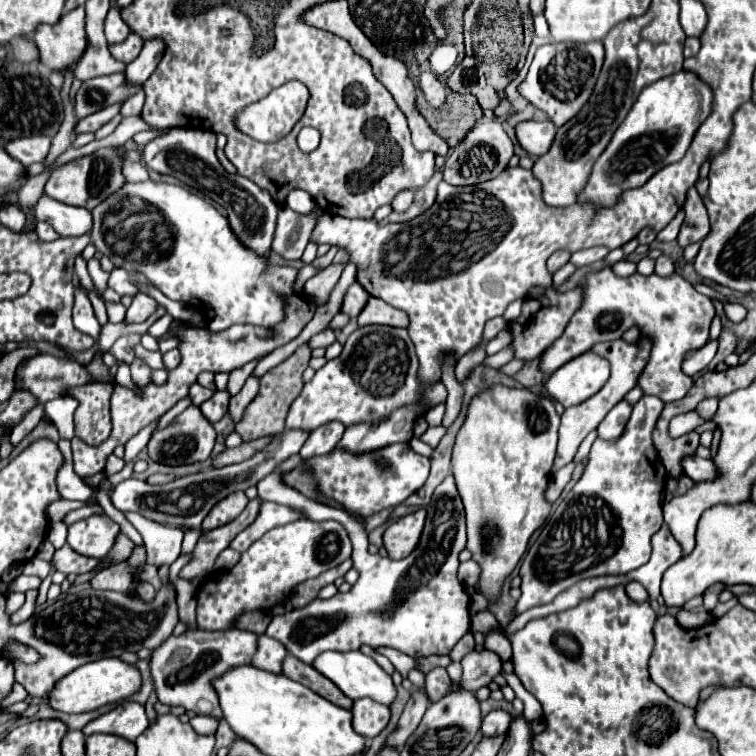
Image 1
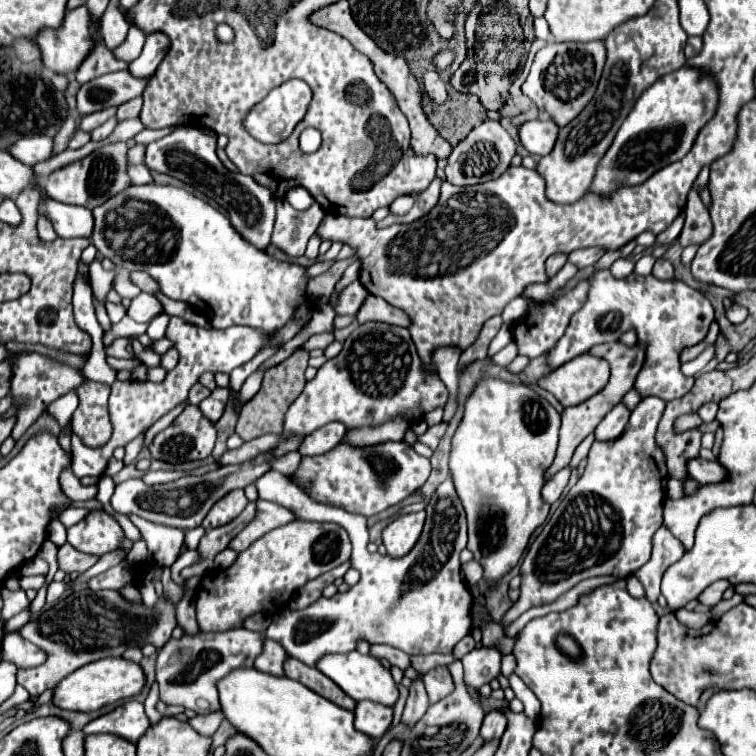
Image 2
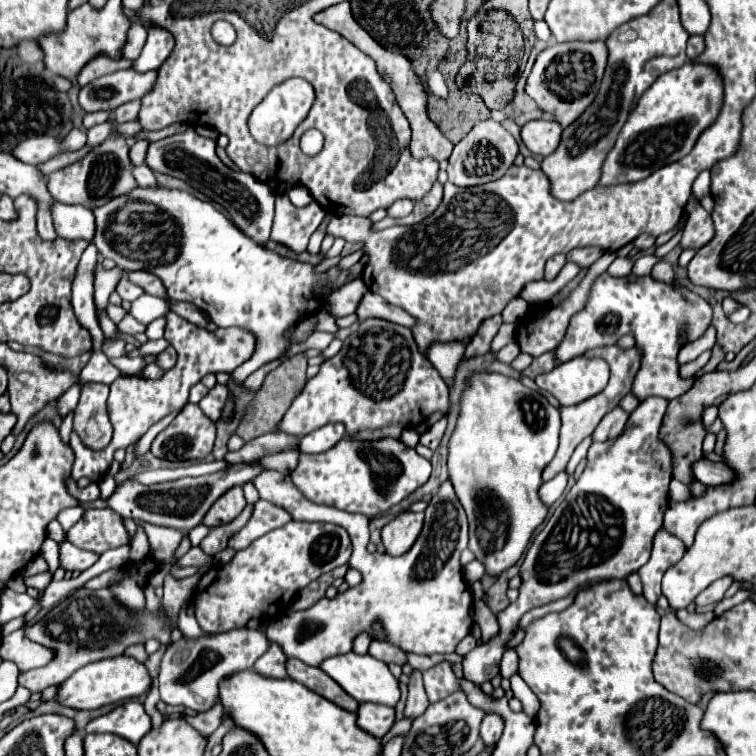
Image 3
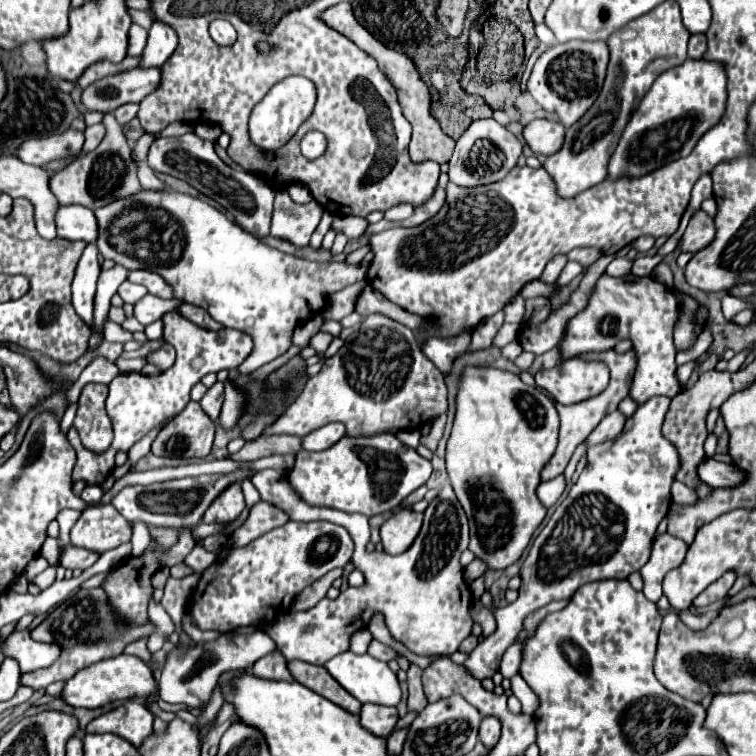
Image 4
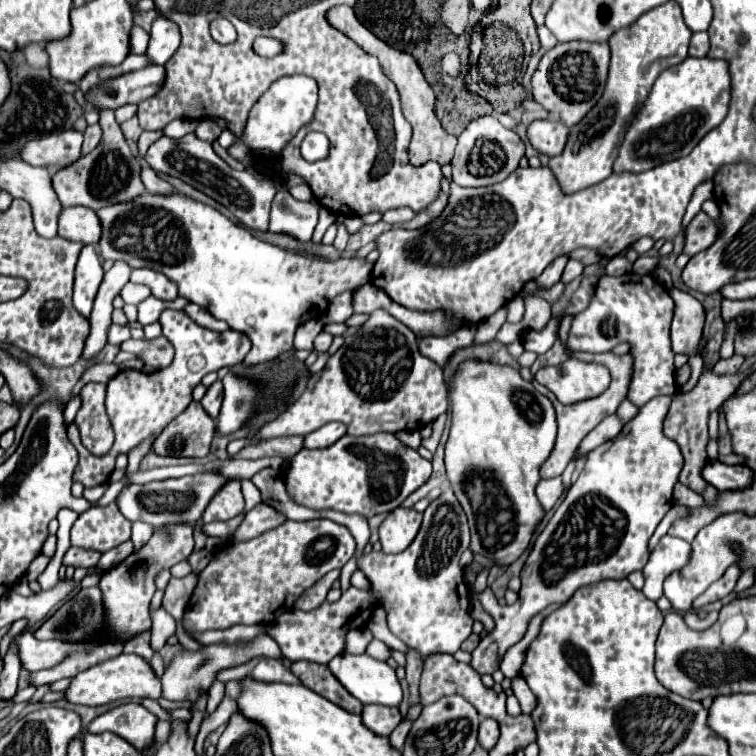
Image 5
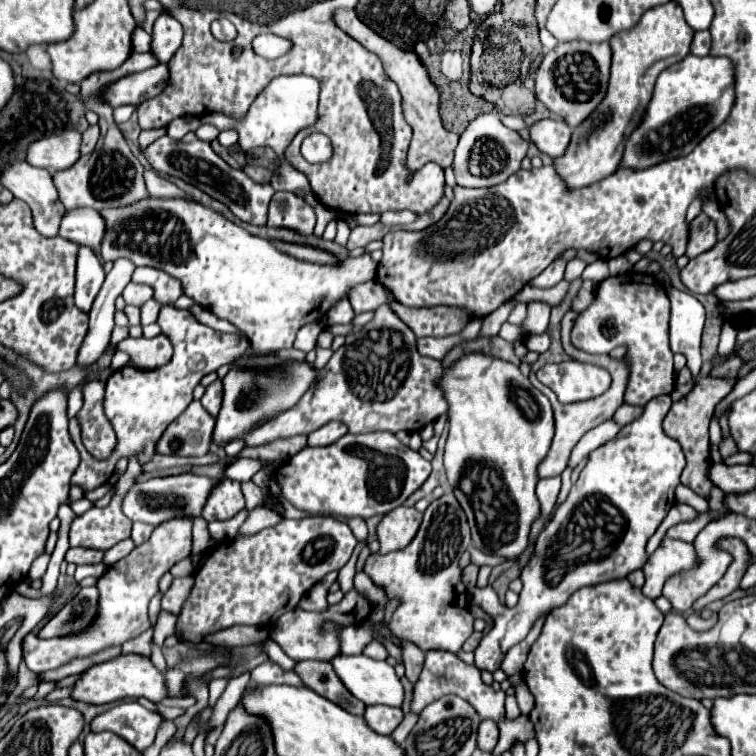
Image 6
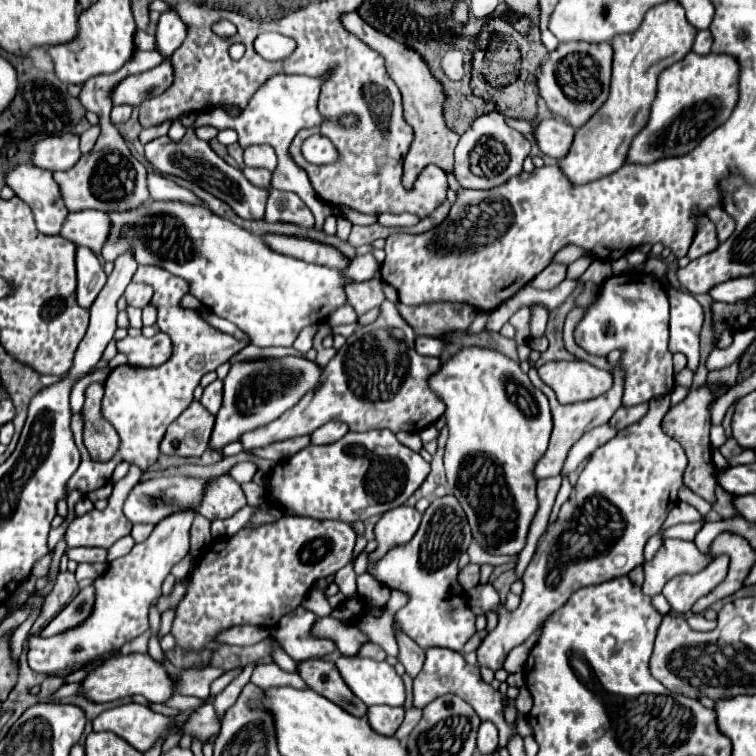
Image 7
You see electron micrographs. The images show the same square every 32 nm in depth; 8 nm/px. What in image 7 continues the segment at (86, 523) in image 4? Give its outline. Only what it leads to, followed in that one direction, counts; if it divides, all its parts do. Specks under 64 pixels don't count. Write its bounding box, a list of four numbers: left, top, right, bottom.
[66,466,142,550]

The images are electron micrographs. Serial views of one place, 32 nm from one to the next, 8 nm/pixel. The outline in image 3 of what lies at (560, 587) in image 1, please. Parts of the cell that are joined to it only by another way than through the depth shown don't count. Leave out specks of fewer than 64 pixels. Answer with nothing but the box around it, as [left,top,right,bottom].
[462,396,672,686]

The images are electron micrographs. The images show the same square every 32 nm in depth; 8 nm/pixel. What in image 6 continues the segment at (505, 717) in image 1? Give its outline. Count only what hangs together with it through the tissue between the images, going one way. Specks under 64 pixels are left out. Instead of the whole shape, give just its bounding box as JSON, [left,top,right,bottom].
[478,720,498,752]

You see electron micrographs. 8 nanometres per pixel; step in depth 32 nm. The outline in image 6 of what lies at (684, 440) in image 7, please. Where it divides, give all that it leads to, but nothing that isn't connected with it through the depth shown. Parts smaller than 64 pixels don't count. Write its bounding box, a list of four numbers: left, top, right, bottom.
[664,376,738,496]

